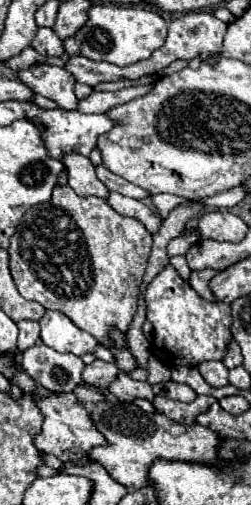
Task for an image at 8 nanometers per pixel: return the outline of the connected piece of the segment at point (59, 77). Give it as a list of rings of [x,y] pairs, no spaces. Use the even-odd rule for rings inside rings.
[[[34,64],[32,68],[24,68],[18,72],[18,78],[36,90],[36,94],[54,100],[64,110],[74,110],[78,100],[74,96],[74,76],[60,66],[48,64]]]

